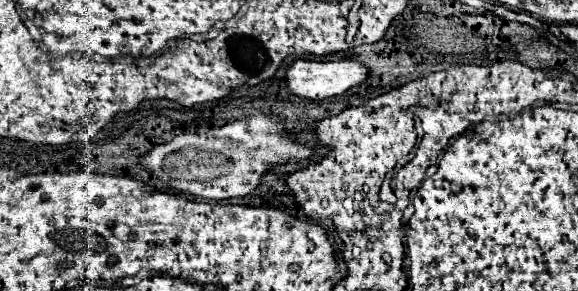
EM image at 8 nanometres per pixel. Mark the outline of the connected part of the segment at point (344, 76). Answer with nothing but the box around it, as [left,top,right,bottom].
[288,59,368,99]

